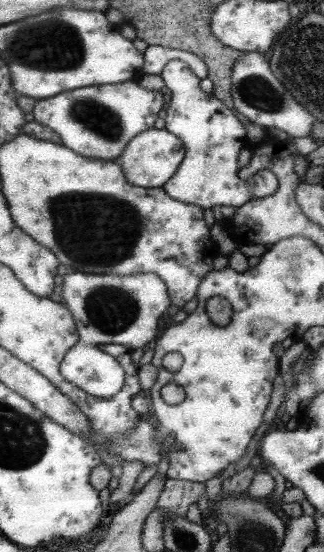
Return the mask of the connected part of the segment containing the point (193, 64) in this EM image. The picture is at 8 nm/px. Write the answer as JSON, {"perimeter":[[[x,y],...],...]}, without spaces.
{"perimeter":[[[147,47],[143,53],[143,65],[141,71],[143,73],[151,73],[151,75],[161,75],[163,67],[169,61],[185,61],[189,71],[197,77],[197,79],[205,79],[209,75],[207,65],[193,53],[185,53],[179,49],[167,49],[167,47]]]}

